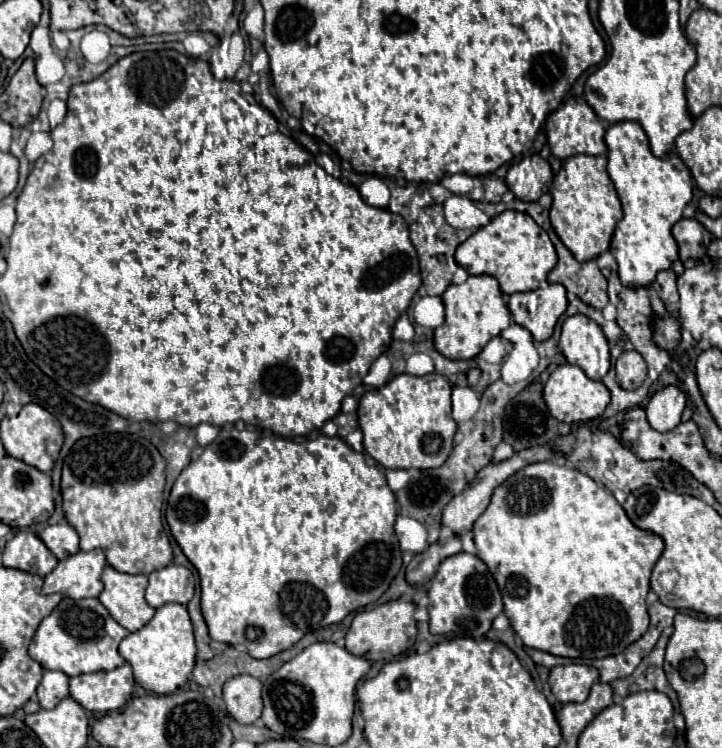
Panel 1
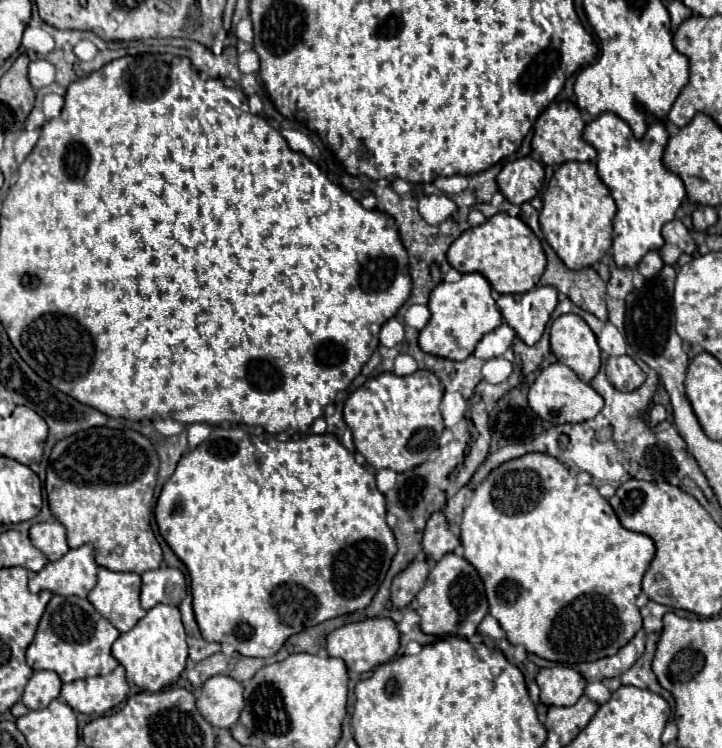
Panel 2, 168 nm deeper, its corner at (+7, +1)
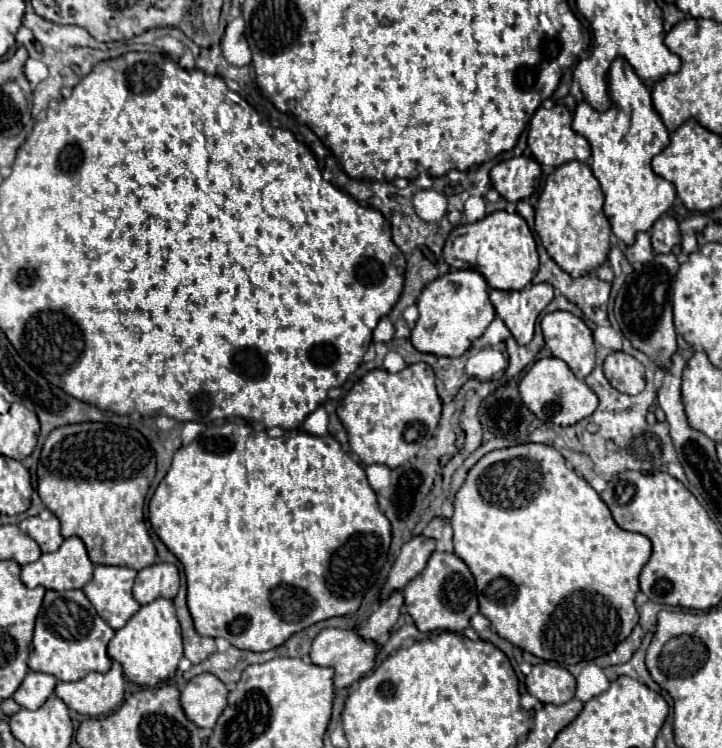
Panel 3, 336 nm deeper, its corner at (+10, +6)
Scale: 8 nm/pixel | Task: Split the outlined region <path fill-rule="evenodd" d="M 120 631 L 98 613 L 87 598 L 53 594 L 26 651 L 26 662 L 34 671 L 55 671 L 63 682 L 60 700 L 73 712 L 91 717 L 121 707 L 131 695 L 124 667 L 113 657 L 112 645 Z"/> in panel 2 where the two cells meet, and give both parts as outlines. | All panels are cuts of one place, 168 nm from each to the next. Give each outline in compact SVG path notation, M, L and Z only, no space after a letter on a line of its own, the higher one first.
M53 594L26 651L26 662L34 671L55 671L65 683L107 675L120 664L112 654L112 645L120 631L98 613L87 598Z
M119 664L107 675L79 679L63 684L60 700L73 712L91 717L108 714L121 707L131 695L132 685L126 681L124 667Z

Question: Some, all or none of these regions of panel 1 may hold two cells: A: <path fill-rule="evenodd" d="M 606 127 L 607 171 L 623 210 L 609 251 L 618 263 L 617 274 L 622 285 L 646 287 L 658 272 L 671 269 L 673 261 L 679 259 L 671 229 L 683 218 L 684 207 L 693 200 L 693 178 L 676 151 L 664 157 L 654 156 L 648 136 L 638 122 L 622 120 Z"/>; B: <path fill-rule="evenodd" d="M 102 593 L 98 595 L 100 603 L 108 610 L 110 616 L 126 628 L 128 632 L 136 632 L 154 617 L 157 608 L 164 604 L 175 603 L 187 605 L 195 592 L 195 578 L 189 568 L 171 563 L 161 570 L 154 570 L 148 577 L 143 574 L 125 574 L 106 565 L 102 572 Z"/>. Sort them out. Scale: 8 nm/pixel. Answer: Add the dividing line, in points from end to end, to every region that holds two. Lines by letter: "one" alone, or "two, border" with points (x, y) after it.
A: one
B: two, border (147, 577), (144, 599), (155, 609)

